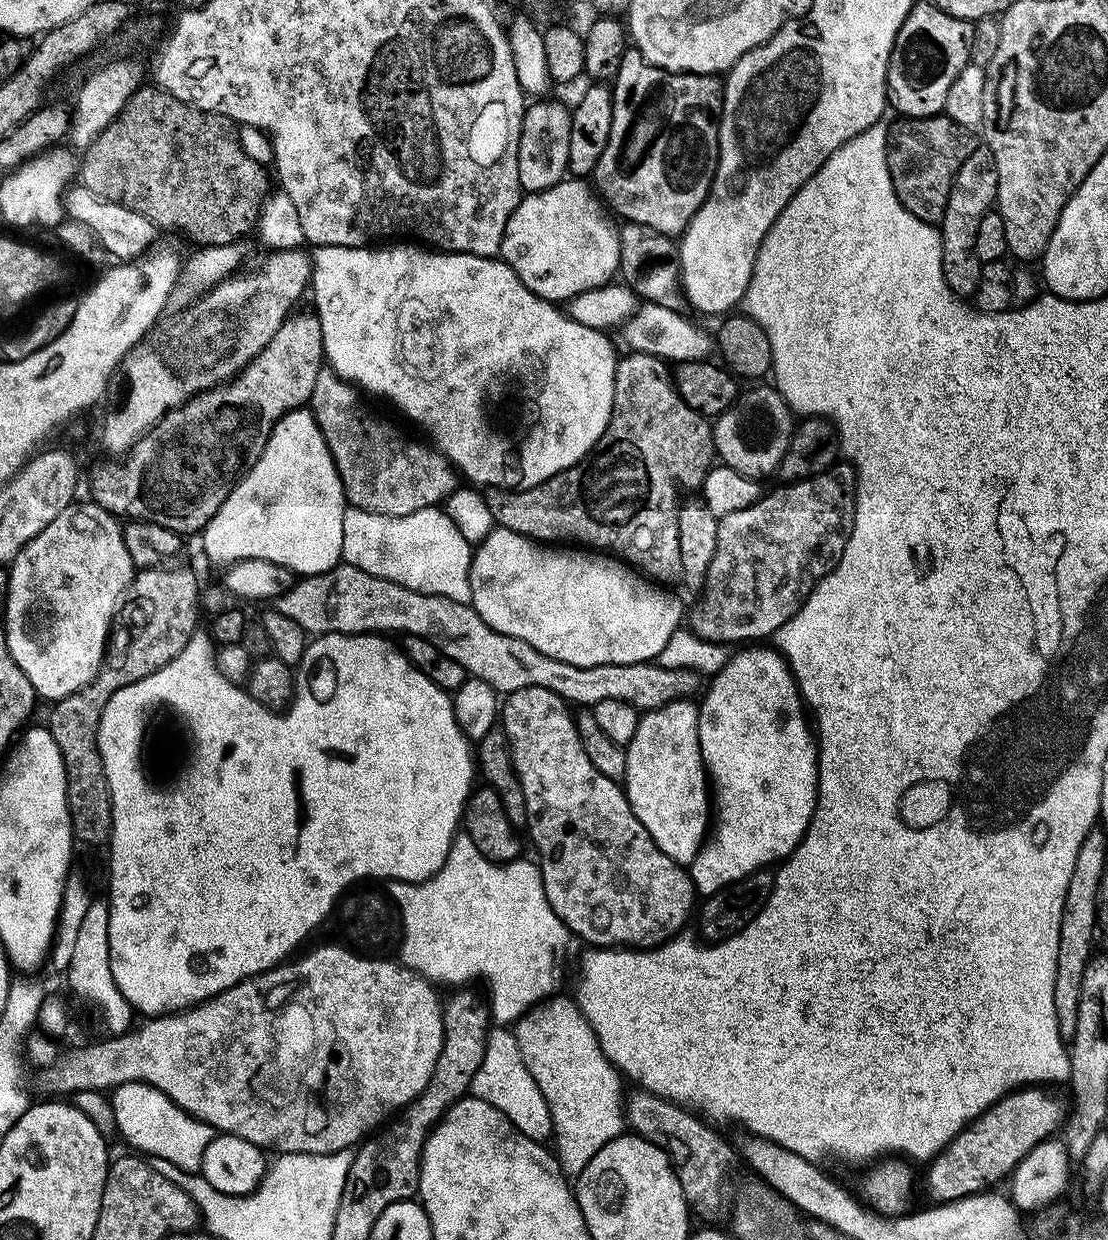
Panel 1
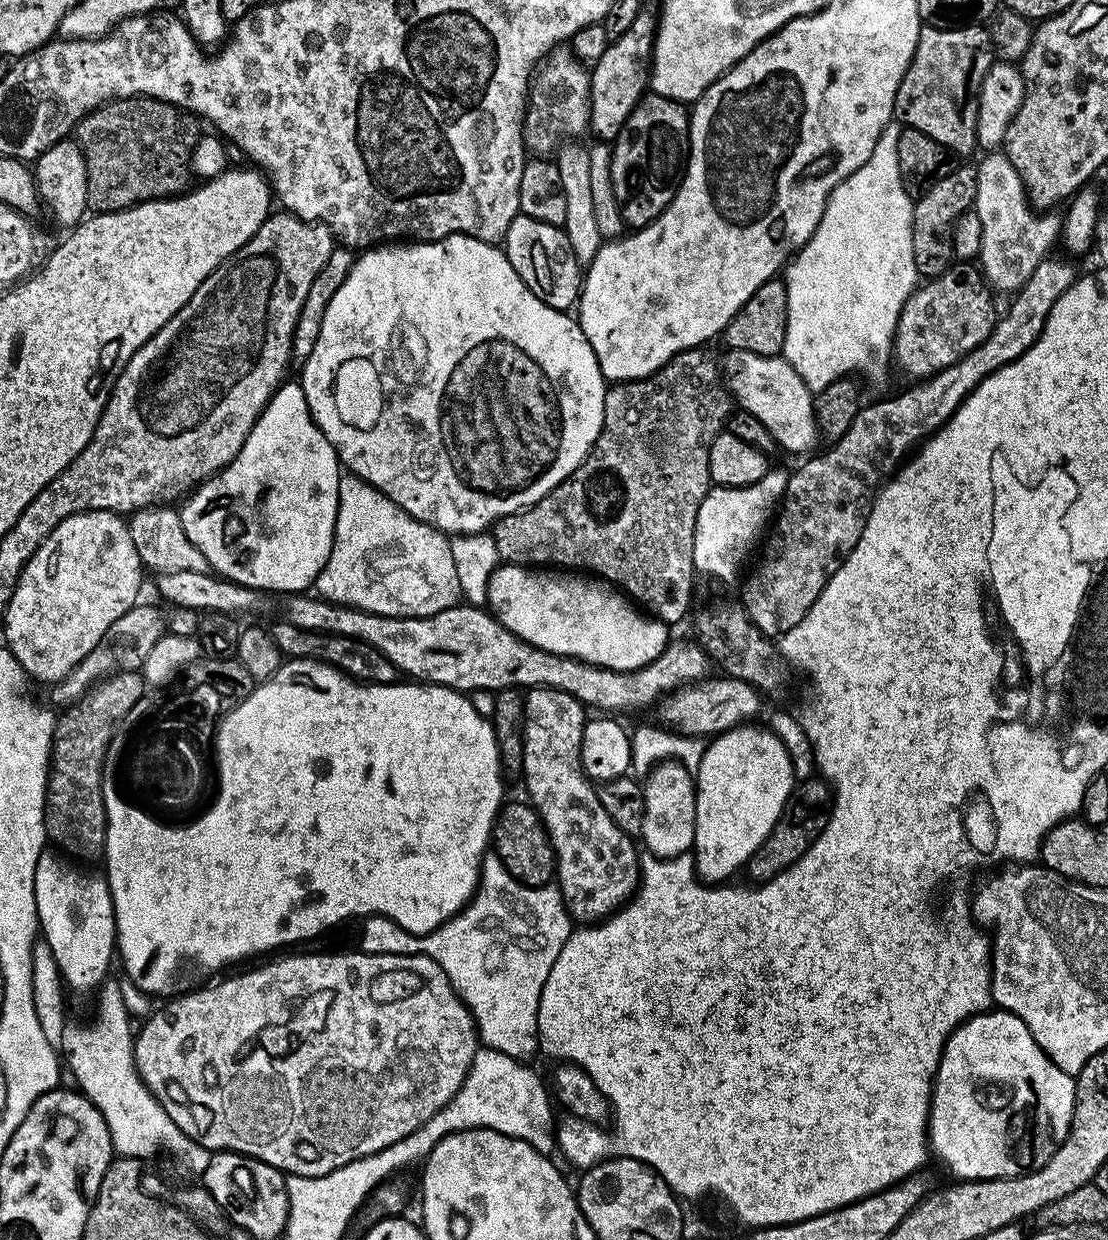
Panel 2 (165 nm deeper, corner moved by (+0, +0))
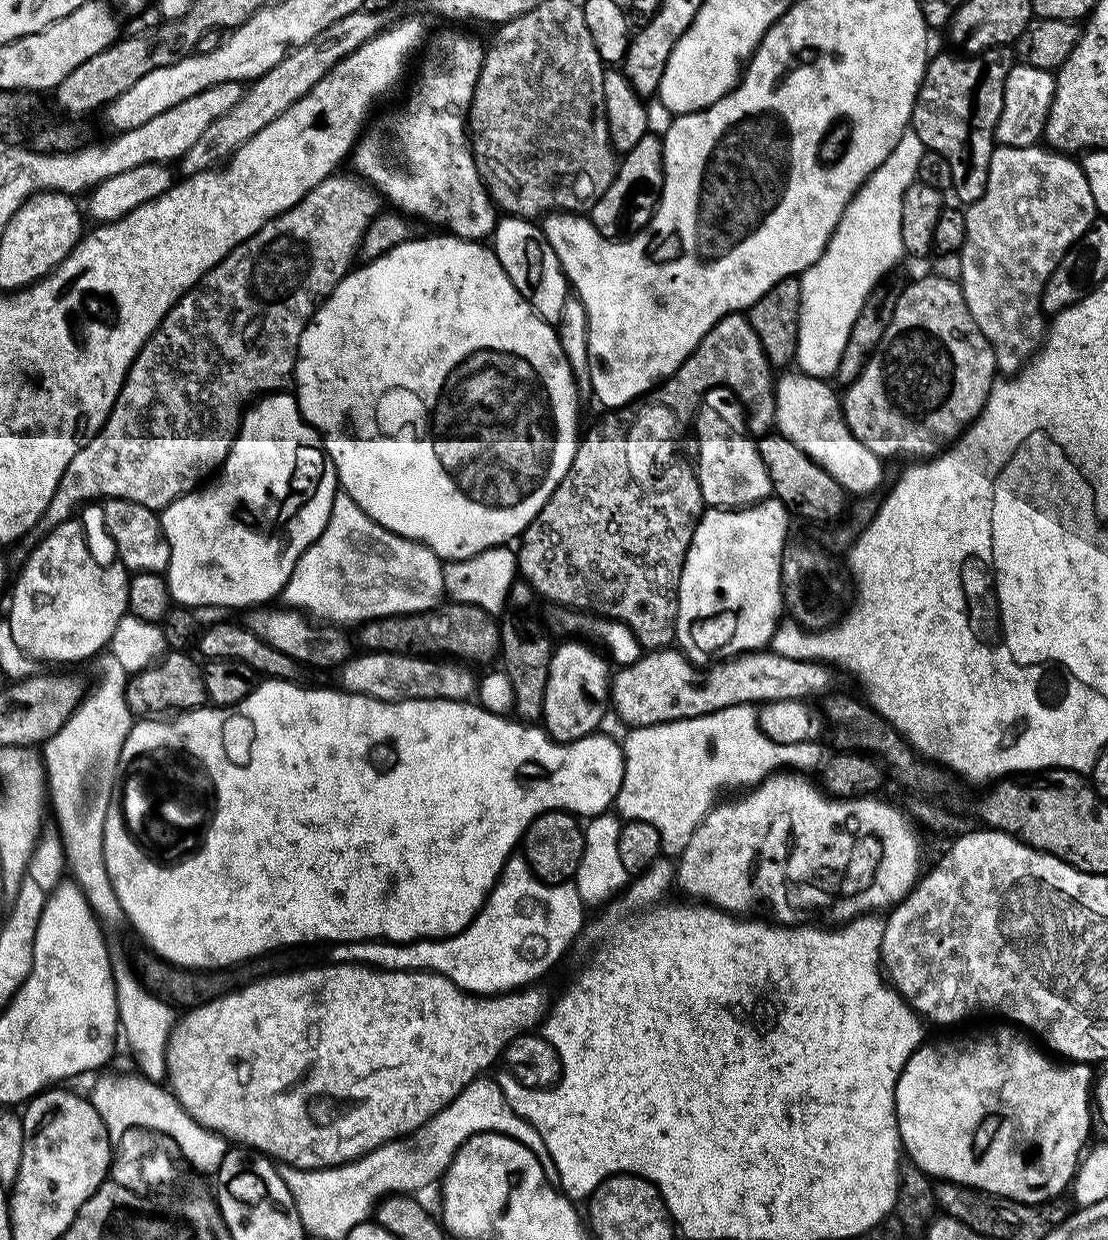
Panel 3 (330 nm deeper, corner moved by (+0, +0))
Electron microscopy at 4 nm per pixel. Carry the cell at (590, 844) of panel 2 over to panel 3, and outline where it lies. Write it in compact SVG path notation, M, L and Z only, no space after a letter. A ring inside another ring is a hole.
M568 638L565 644L557 643L553 647L550 674L546 674L542 727L552 739L561 742L593 735L599 729L596 727L599 726L604 708L606 712L606 705L610 700L609 661L591 643L579 644L576 640L579 639Z

